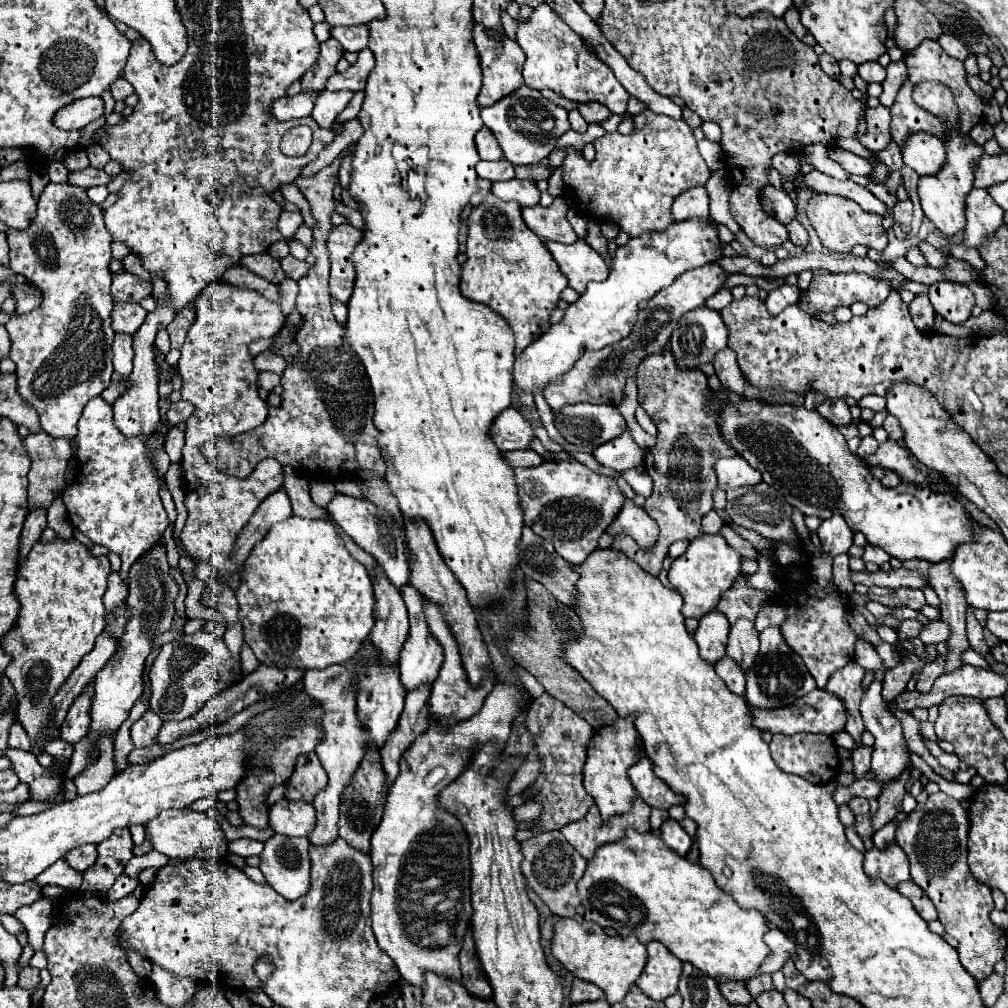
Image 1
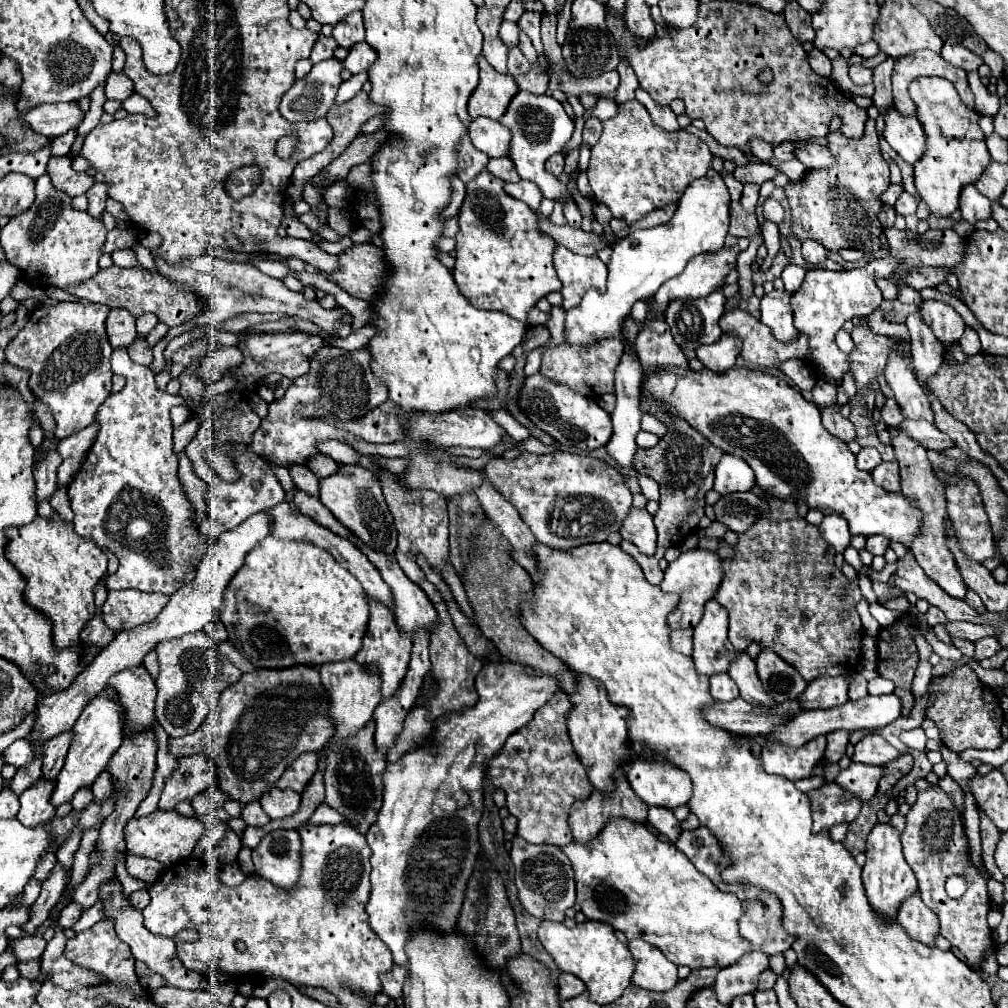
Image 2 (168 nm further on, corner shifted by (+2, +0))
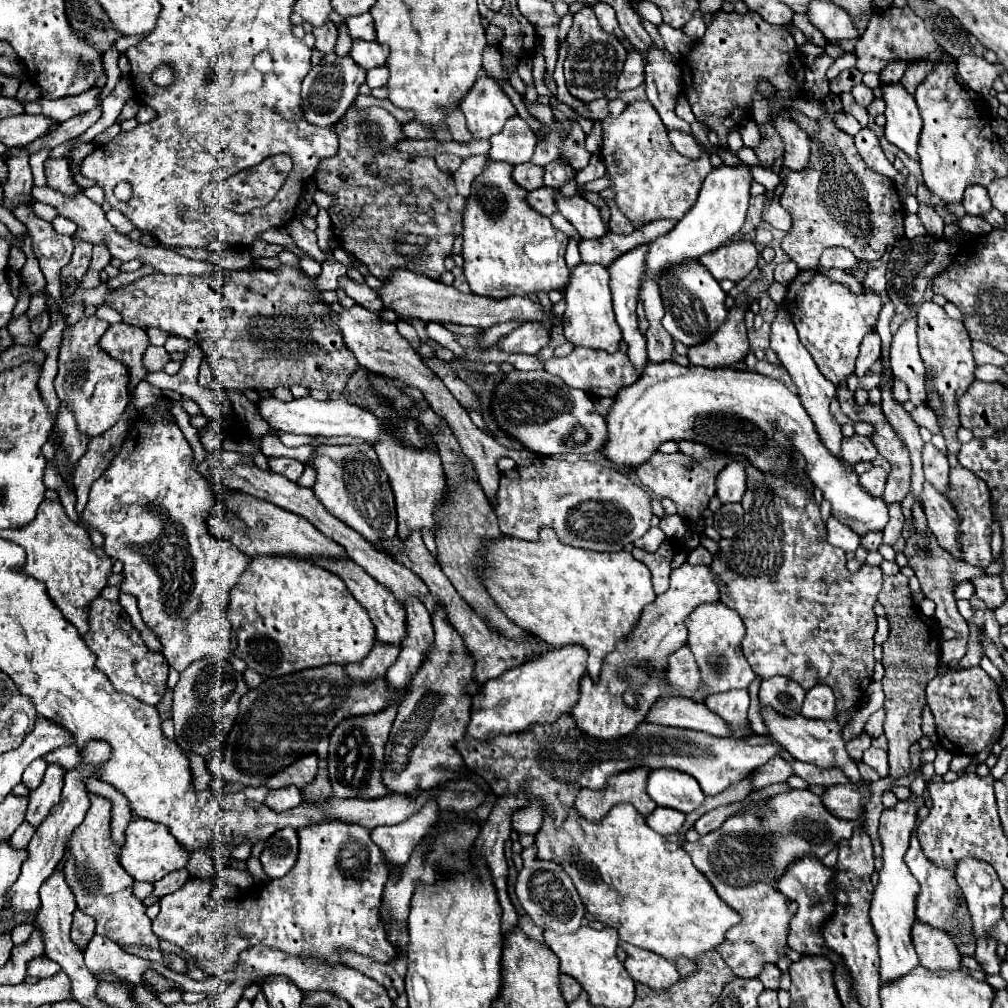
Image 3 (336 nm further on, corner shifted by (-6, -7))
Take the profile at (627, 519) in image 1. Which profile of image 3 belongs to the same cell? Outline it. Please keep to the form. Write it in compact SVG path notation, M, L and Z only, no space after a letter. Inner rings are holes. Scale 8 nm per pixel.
M651 527L641 539L637 539L633 545L639 549L645 549L649 553L653 553L661 543L665 541L665 533L659 527Z

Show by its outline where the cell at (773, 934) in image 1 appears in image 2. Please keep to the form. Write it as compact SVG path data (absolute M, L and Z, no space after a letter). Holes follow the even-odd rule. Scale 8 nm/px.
M749 952L737 964L721 968L715 978L715 992L723 1004L729 1004L735 996L749 994L757 990L757 978L763 970L769 968L769 954Z

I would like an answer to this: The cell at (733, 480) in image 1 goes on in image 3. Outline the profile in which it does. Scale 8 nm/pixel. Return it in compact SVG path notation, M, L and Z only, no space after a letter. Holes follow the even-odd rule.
M729 463L725 469L717 475L715 483L717 491L715 495L719 497L721 503L737 503L741 501L745 493L745 469L741 463Z

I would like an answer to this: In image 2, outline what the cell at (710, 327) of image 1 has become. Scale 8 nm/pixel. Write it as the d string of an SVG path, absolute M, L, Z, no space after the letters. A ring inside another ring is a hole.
M713 292L701 300L675 300L665 312L665 322L671 328L675 342L681 348L697 350L703 344L713 344L721 338L719 318L725 310L723 292Z

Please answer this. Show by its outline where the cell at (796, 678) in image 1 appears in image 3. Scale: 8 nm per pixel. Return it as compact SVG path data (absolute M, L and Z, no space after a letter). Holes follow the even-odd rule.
M771 677L761 681L759 705L769 705L775 713L783 717L795 717L801 713L805 689L787 677Z

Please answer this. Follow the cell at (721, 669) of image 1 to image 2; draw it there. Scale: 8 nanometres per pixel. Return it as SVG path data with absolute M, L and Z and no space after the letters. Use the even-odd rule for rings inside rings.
M727 672L711 676L711 696L717 700L733 700L739 696L737 684L729 678Z

